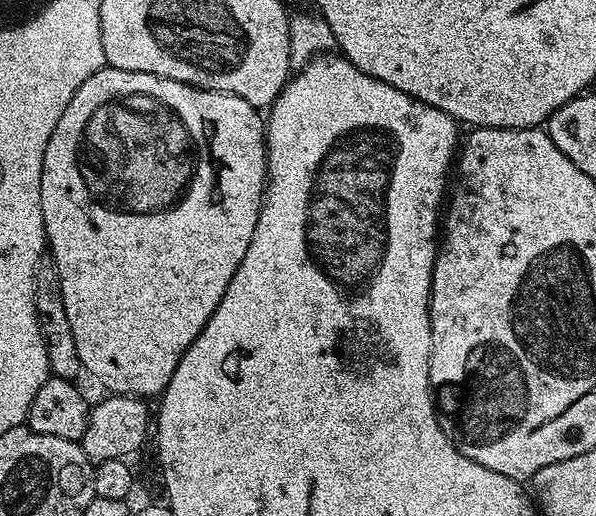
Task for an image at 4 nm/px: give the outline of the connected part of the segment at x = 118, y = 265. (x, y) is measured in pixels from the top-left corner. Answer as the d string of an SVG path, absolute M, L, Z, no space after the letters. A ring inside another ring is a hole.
M105 67L98 70L78 91L74 91L74 99L70 99L70 104L66 106L66 111L62 111L62 119L58 119L58 127L54 127L54 135L50 135L50 143L46 143L46 151L42 159L42 219L44 220L44 236L47 248L50 250L52 264L58 271L58 279L62 283L62 303L66 303L66 319L70 319L70 331L74 331L74 343L78 346L78 359L80 360L83 372L89 373L100 385L108 388L109 394L121 393L127 397L142 397L145 399L156 399L163 394L164 388L170 383L182 355L198 339L198 335L206 327L210 315L222 303L222 295L226 295L226 287L230 287L230 279L234 279L234 271L245 257L246 251L250 248L250 239L254 239L254 227L258 227L258 215L260 206L264 203L266 192L266 121L261 110L257 106L246 103L233 93L215 93L213 89L195 89L193 85L184 85L181 81L166 79L158 75L149 73L139 73L138 71L122 71Z

